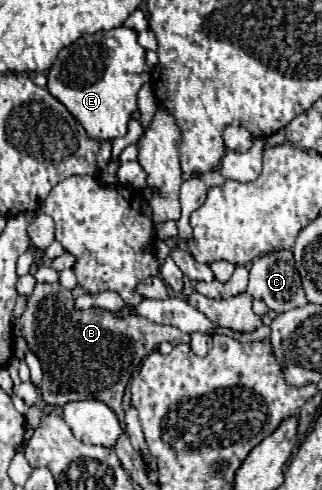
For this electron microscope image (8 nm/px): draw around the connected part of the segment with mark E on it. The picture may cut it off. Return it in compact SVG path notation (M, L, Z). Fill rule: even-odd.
M116 27L112 31L98 31L94 35L84 35L72 47L64 47L48 73L48 91L66 105L66 109L82 123L92 139L116 139L126 135L130 115L136 111L136 95L140 87L148 81L148 65L144 61L146 49L136 43L136 31L128 27ZM106 39L114 39L116 47L108 47Z

